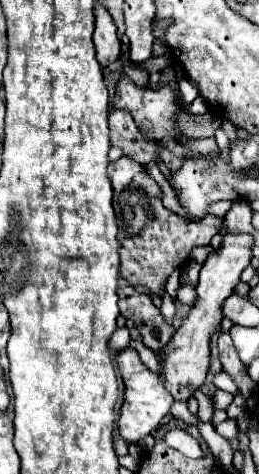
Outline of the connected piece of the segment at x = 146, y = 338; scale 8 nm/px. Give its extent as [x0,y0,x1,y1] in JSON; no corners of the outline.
[116,279,174,353]

